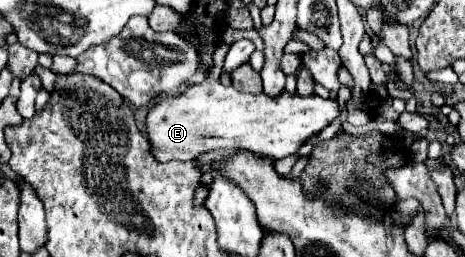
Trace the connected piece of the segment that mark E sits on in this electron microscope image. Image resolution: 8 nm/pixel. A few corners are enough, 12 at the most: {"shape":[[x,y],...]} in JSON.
{"shape":[[203,81],[147,113],[155,161],[273,159],[339,115],[333,99]]}

